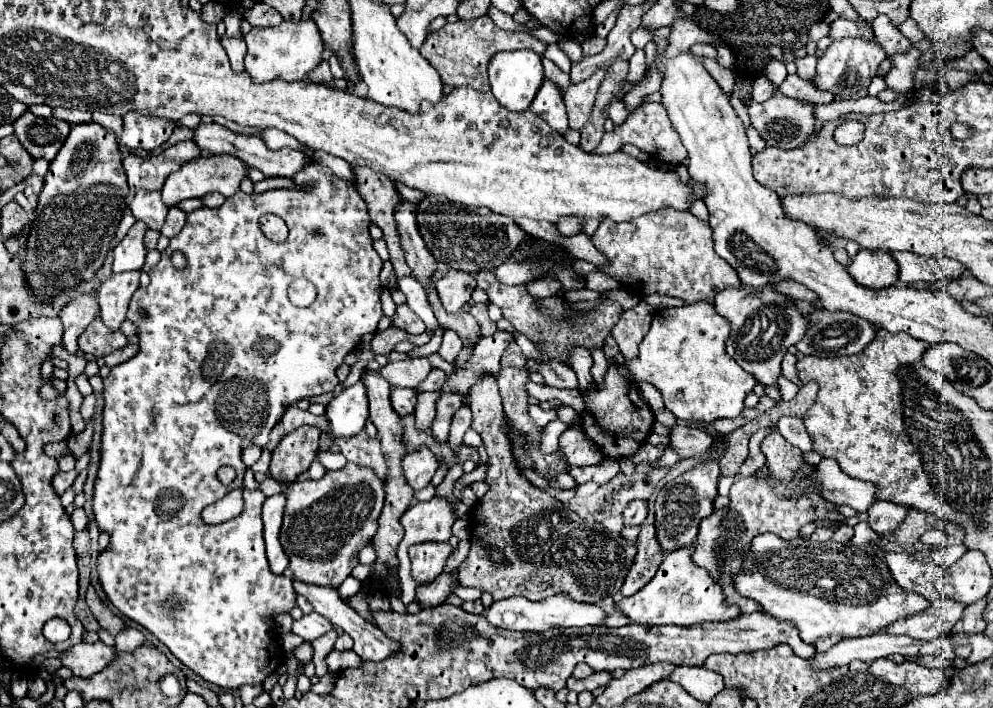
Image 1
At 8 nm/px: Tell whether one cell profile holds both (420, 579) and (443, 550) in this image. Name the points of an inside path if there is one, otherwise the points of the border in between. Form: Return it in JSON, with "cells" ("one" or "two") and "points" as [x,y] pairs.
{"cells":"one","points":[[433,566]]}

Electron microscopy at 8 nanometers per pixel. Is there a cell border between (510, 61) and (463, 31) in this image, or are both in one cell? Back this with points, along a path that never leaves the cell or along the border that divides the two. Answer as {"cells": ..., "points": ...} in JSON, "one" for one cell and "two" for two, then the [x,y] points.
{"cells":"two","points":[[491,91],[487,77],[487,65],[494,57],[494,54],[503,51],[530,49],[539,55],[543,55]]}

